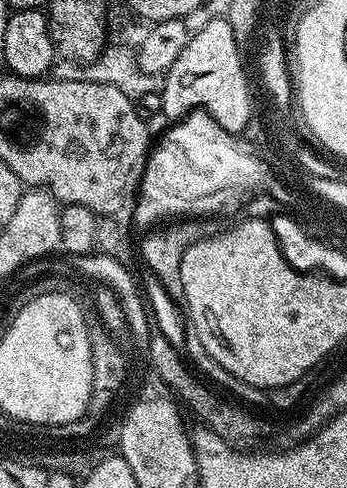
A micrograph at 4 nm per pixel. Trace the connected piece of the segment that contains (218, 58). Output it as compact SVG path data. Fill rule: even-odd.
M224 19L206 20L207 24L190 36L180 56L165 72L161 83L163 96L162 118L178 121L184 115L196 110L207 111L226 131L243 133L252 116L250 90L245 89L241 79L247 73L241 45L233 37L229 21Z

